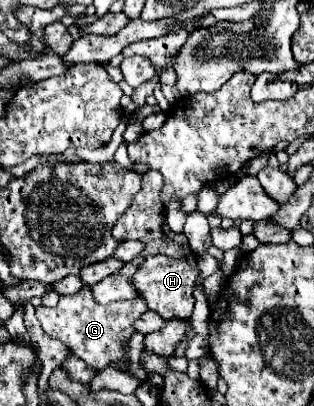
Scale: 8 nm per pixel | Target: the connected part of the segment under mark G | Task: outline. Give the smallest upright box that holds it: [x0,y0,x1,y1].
[37,286,149,368]

